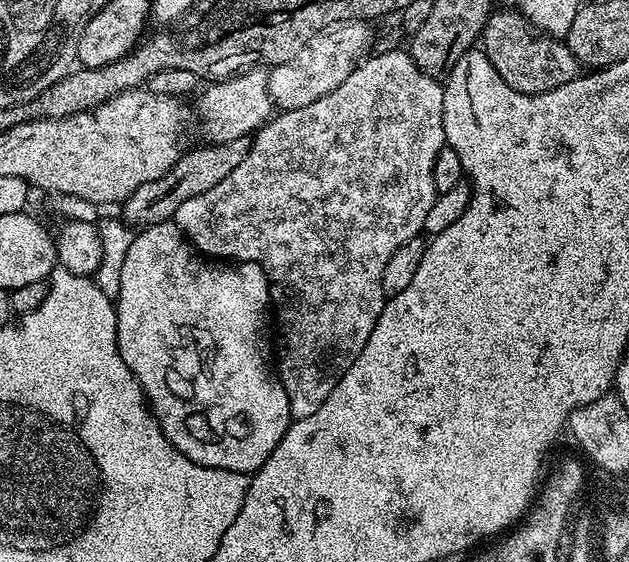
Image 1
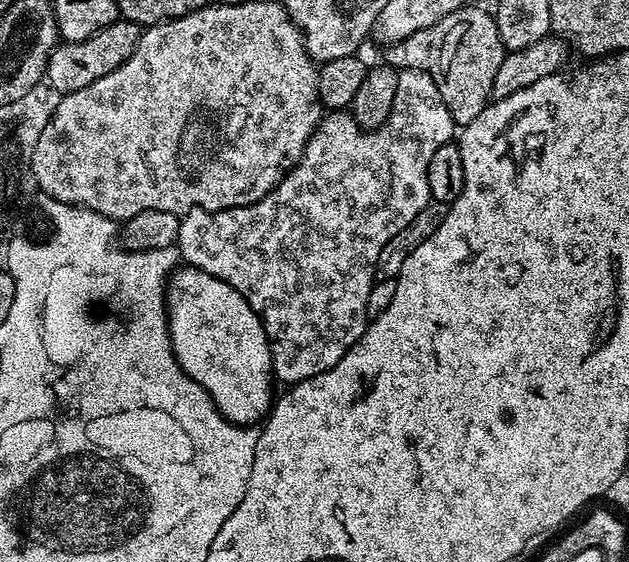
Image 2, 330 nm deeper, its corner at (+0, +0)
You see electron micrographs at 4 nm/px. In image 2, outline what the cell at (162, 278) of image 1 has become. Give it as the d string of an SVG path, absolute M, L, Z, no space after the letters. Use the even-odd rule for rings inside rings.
M180 266L169 275L166 307L168 333L176 361L181 370L190 378L194 378L196 385L203 388L212 399L213 409L225 416L229 424L249 426L248 424L254 423L255 420L263 421L274 403L274 373L266 330L250 302L246 302L246 298L238 294L234 286L222 282L222 278L214 278L214 274L206 274L191 266Z

